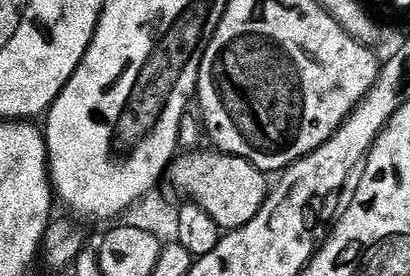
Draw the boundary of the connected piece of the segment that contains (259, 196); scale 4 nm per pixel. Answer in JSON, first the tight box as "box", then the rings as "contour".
{"box":[170,149,270,229],"contour":[[[219,149],[211,150],[188,155],[185,159],[177,158],[170,175],[176,178],[176,183],[182,190],[192,193],[191,198],[202,209],[206,209],[206,213],[210,213],[210,217],[220,228],[235,229],[246,225],[256,216],[268,196],[270,183],[264,180],[267,179],[265,172],[248,159],[225,155]]]}

